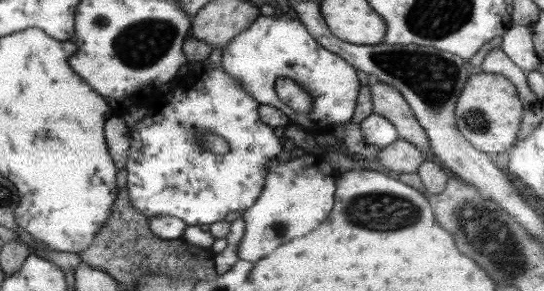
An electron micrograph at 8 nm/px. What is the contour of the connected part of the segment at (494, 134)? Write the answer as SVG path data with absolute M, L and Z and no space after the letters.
M470 74L454 106L454 119L466 138L477 151L485 154L503 153L518 136L522 100L517 98L517 88L499 74Z

